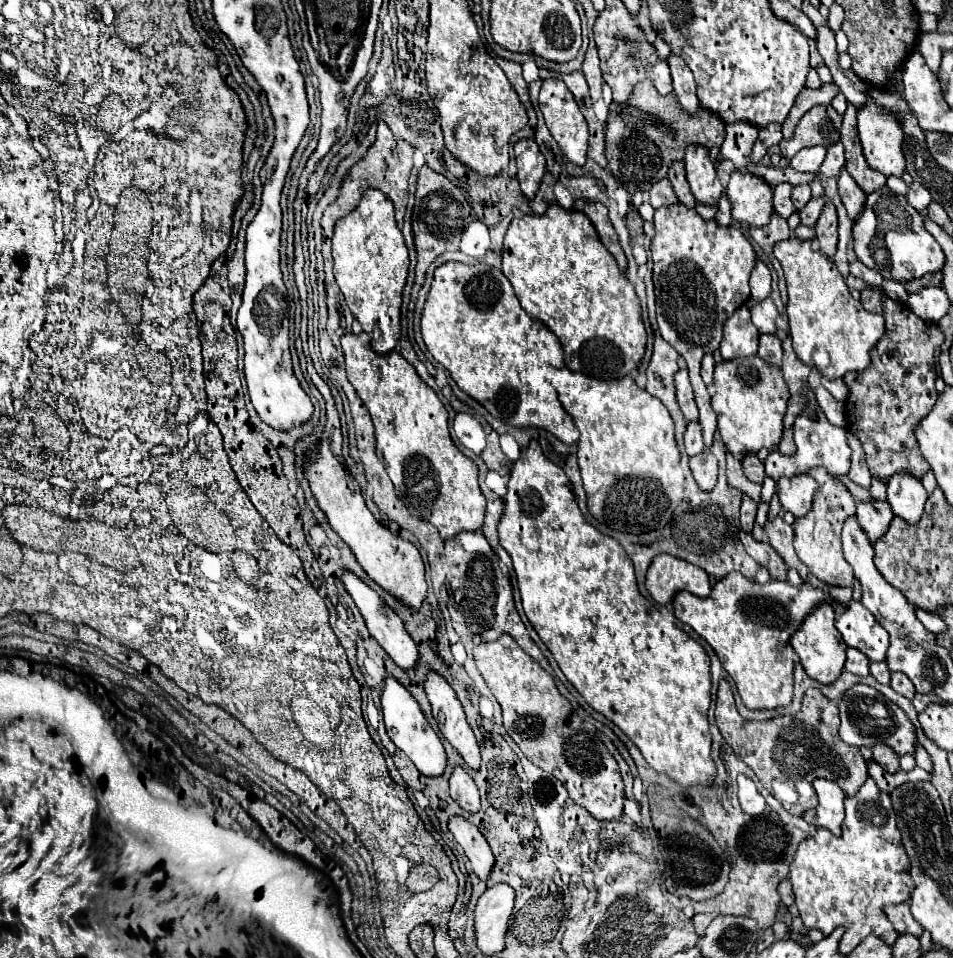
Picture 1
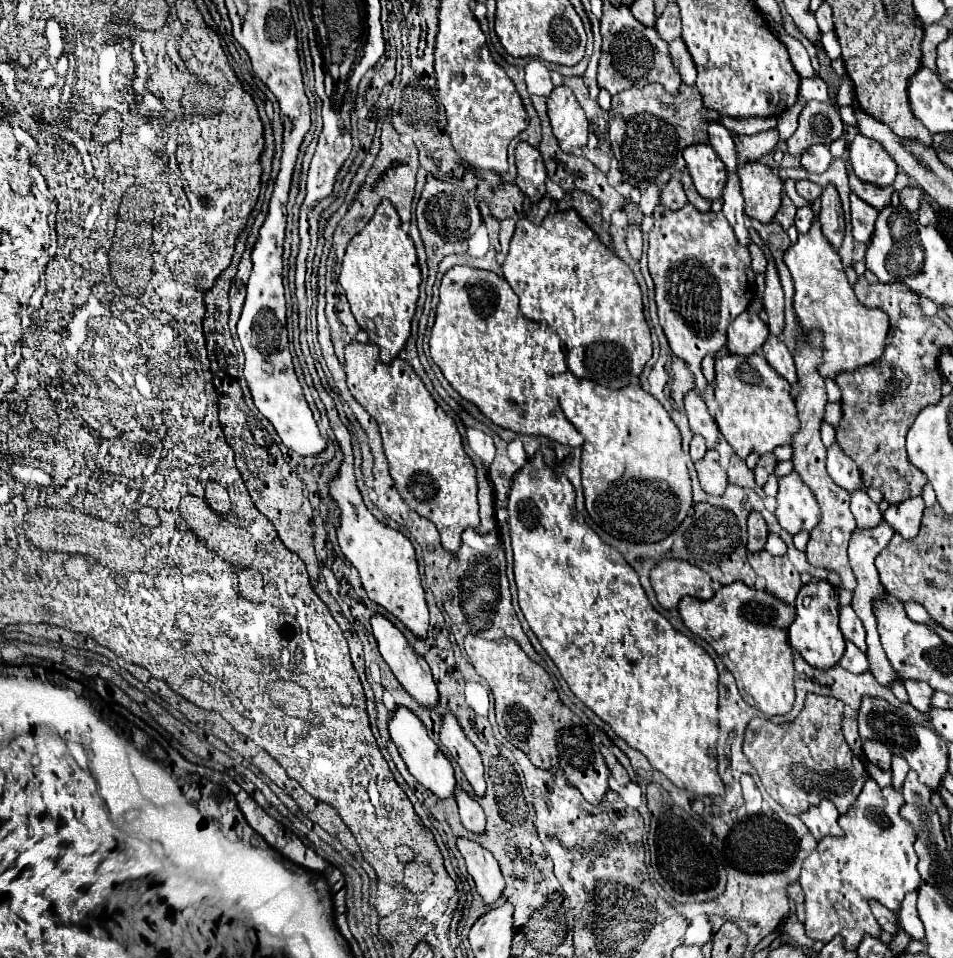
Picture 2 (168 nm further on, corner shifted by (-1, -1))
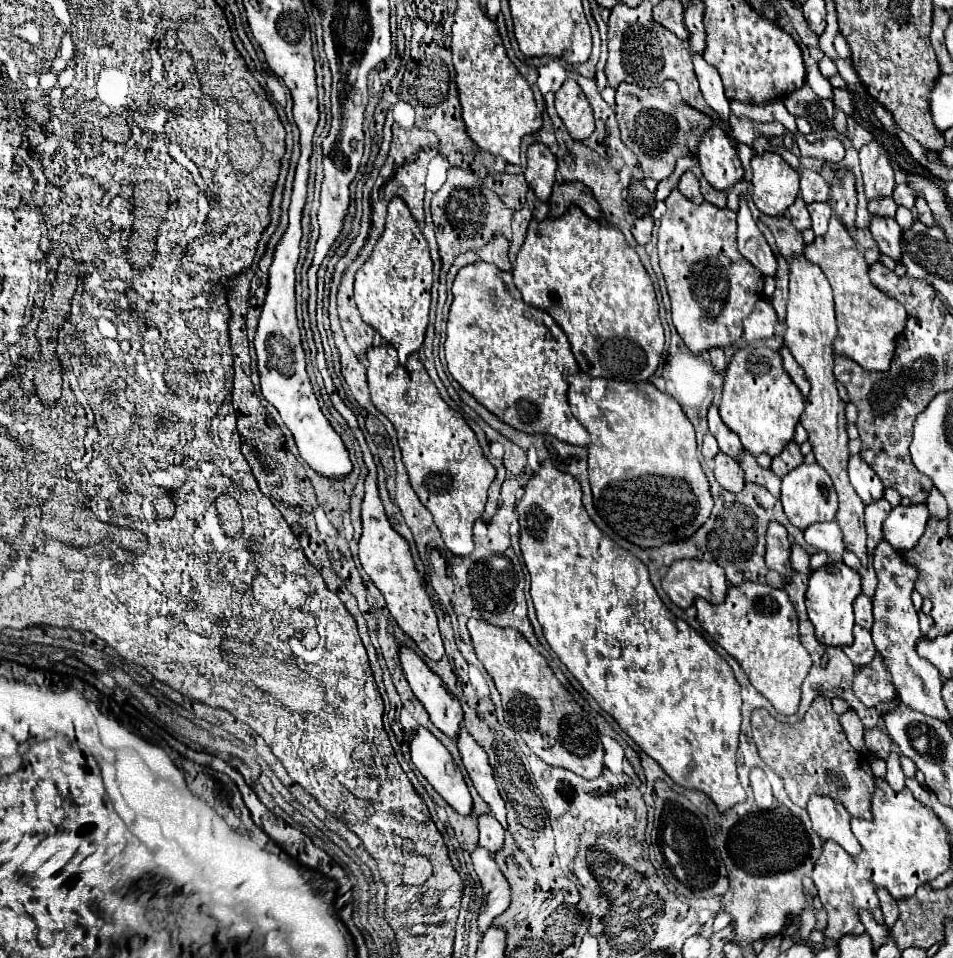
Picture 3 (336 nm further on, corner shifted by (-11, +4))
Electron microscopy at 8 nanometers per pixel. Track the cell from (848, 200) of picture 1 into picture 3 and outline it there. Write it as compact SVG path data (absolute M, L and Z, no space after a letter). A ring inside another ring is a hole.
M872 217L870 231L872 231L874 241L878 243L878 249L898 263L900 253L902 253L902 249L900 249L900 233L902 233L902 229L896 223L896 219Z

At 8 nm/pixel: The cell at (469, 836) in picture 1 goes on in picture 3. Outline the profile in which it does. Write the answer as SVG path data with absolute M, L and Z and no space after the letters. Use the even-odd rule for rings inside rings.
M478 847L472 853L472 861L474 861L474 871L478 873L482 889L484 889L484 901L478 915L478 931L480 935L484 935L492 927L494 919L508 909L510 885L486 849Z

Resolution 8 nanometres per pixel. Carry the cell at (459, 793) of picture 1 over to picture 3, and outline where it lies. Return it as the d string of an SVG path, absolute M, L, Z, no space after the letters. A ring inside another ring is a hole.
M480 815L478 817L480 827L480 847L484 847L490 853L496 853L504 845L504 829L492 815Z

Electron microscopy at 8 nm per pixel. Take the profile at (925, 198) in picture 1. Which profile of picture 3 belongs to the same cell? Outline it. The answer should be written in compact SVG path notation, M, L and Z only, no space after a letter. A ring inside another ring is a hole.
M896 185L894 193L892 193L892 199L896 201L896 205L902 205L910 211L914 211L914 201L916 201L916 195L912 193L912 189L908 185Z

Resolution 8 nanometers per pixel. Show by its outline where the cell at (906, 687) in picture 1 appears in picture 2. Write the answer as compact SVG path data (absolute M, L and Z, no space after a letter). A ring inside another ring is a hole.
M904 680L904 688L908 692L910 704L920 710L920 712L928 712L930 710L930 696L932 696L932 688L926 682L916 682L916 680Z

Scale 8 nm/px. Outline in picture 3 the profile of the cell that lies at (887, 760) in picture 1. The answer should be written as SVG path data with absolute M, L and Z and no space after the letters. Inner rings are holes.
M878 727L874 729L866 729L864 731L864 745L868 747L868 751L878 757L878 759L886 759L890 753L890 737L886 733L882 733Z

